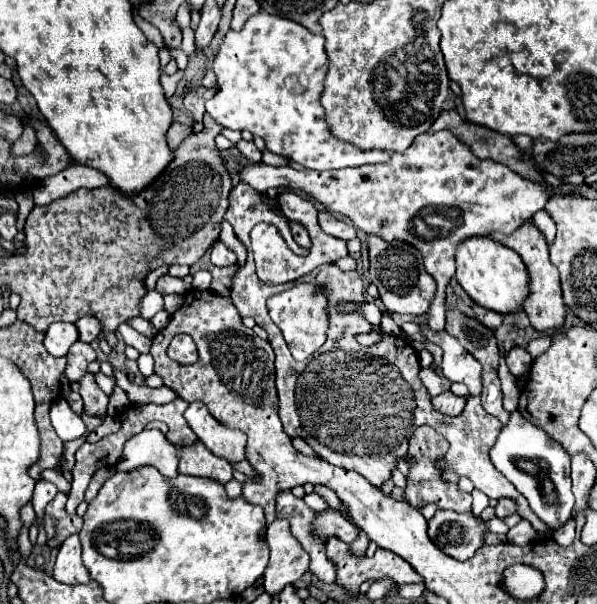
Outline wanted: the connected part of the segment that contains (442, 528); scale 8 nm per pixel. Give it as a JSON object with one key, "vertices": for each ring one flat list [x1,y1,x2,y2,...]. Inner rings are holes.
{"vertices":[[439,509,429,521,427,521,427,533,429,539,449,557,457,559,457,561,465,561,469,557,473,557,473,553,483,545,483,537,481,533,485,531,485,525,481,519,473,517,471,513,453,513,453,511,443,511]]}

